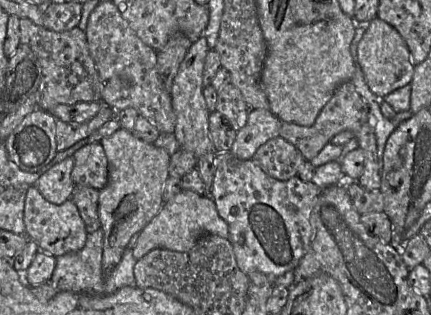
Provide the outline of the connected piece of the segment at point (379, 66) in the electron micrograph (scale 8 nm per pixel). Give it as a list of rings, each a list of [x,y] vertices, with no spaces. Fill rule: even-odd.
[[[379,18],[368,23],[357,47],[357,57],[369,89],[378,98],[411,83],[415,66],[409,49],[398,31]]]

